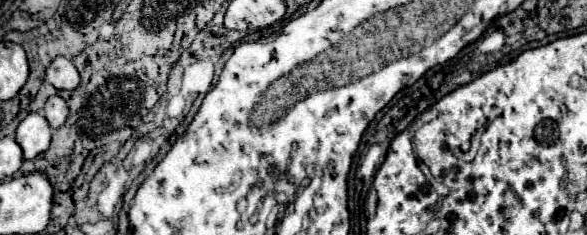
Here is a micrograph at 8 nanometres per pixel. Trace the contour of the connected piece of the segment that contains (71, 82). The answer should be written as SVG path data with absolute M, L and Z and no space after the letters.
M57 57L49 67L47 67L47 81L55 87L55 89L67 89L73 91L79 87L79 73L73 65L71 59L67 57Z

